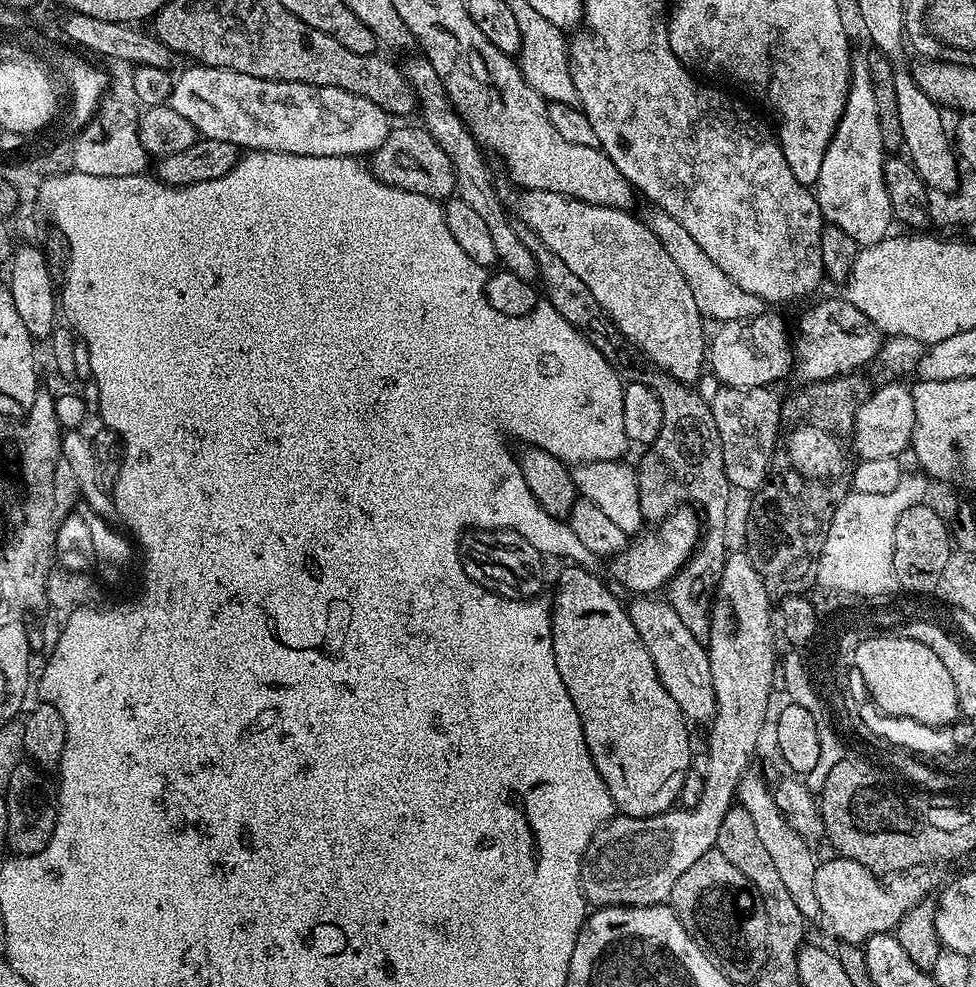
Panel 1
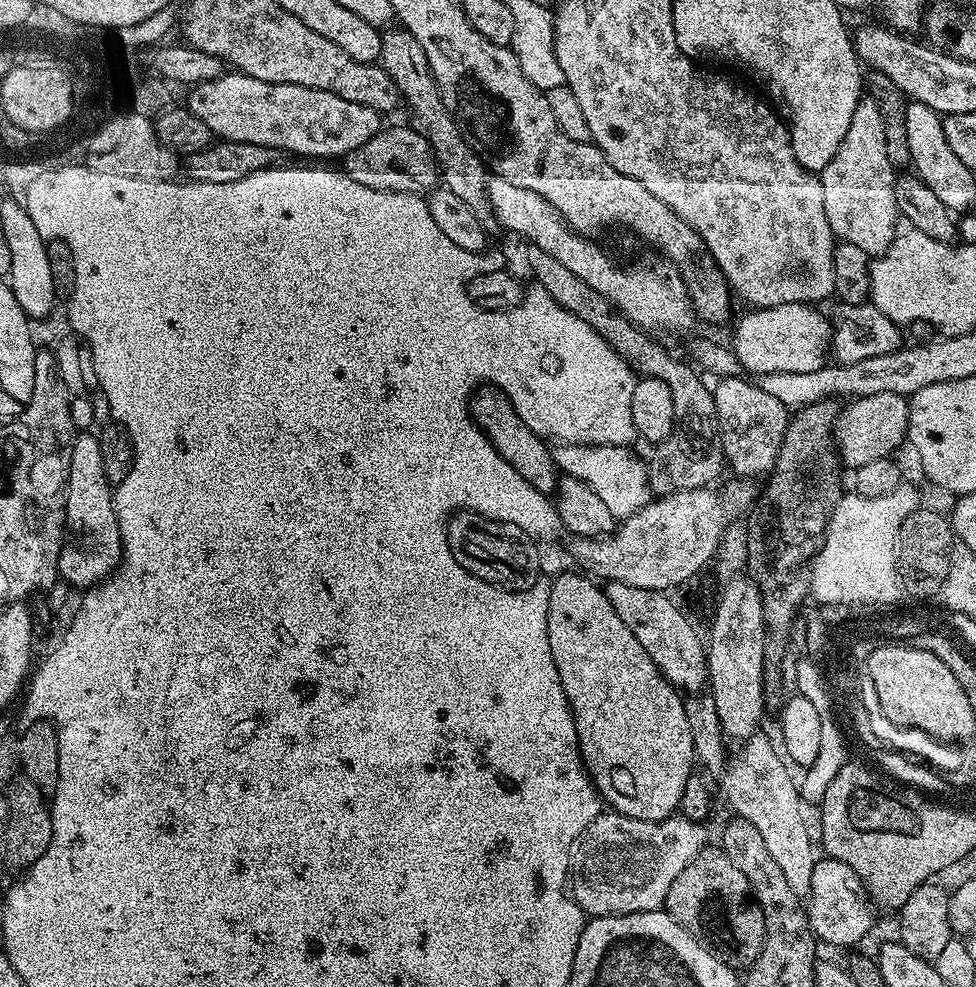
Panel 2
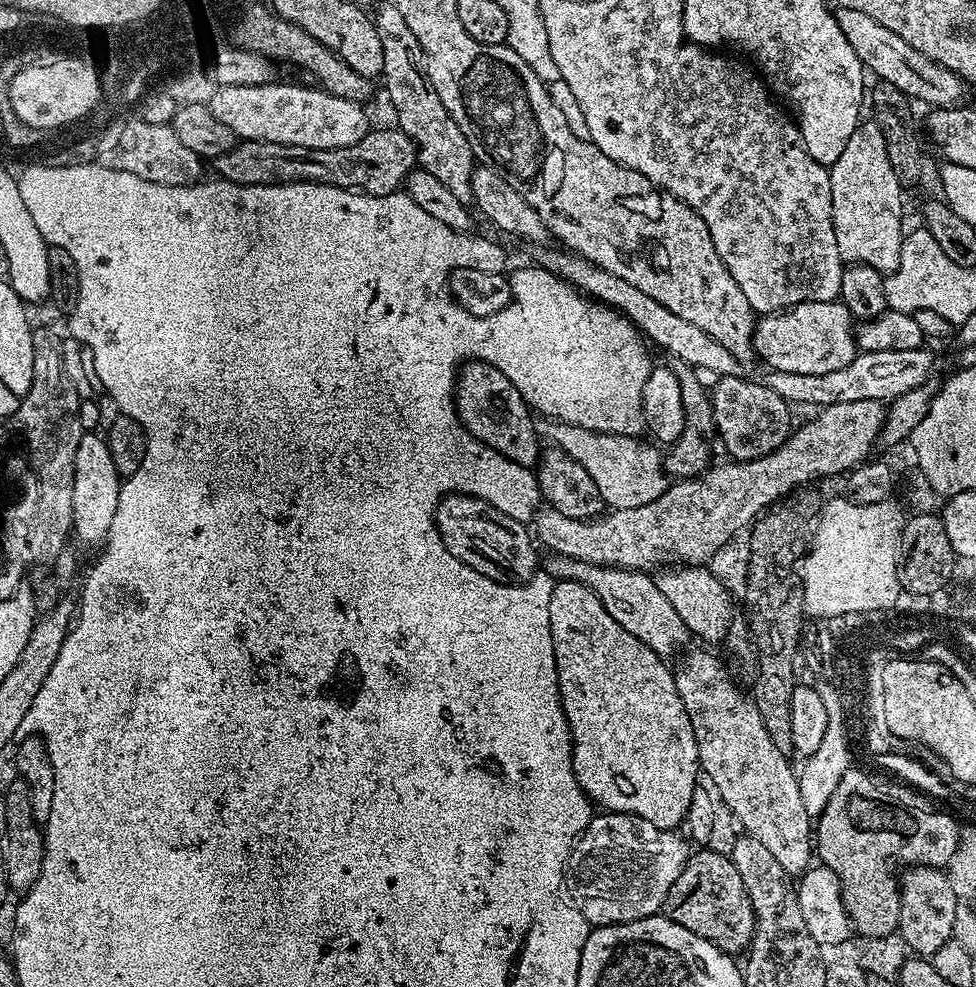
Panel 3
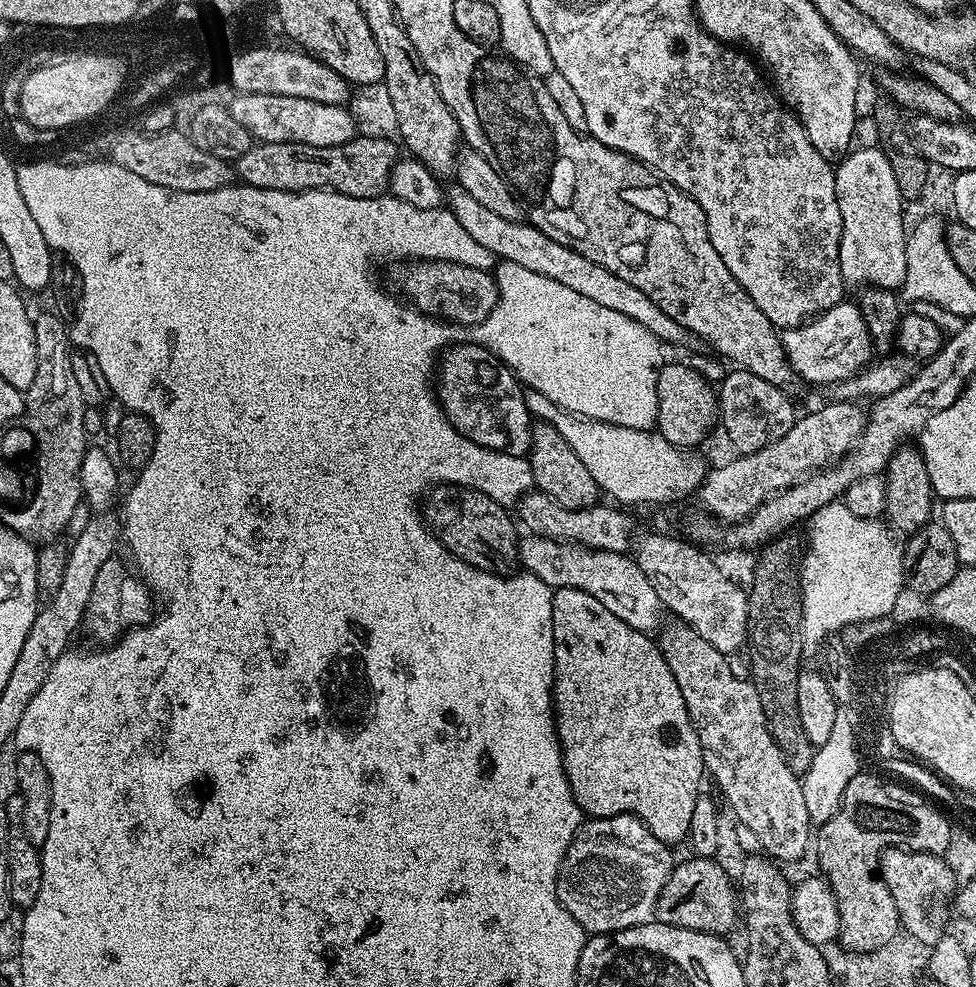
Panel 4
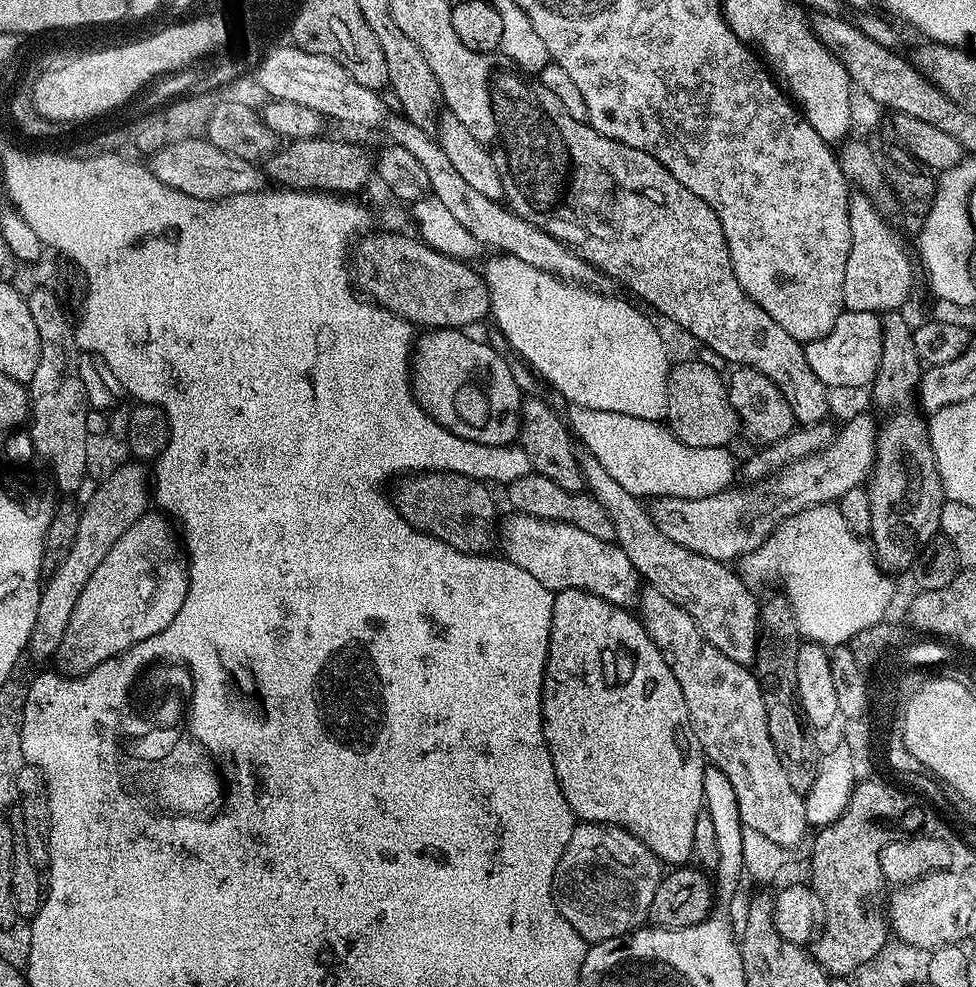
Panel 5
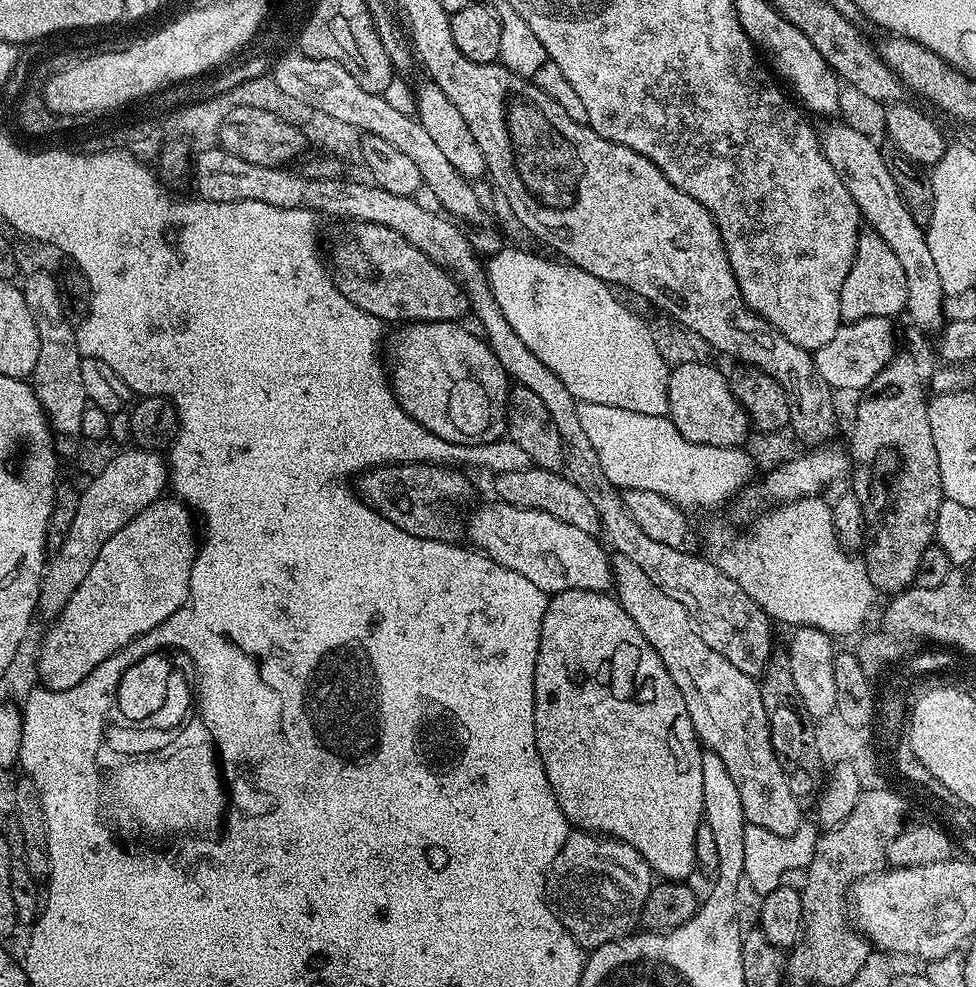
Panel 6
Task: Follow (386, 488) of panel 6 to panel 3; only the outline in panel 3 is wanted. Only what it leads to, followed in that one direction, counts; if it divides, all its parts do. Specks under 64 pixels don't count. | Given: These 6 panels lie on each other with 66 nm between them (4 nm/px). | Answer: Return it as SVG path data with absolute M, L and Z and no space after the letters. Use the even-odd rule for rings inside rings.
M459 494L444 495L436 504L435 517L436 529L446 550L454 554L458 562L470 566L470 570L478 570L478 574L499 584L527 584L533 579L531 576L536 568L538 572L537 545L524 520L515 520L510 514L502 514L502 510L476 496Z

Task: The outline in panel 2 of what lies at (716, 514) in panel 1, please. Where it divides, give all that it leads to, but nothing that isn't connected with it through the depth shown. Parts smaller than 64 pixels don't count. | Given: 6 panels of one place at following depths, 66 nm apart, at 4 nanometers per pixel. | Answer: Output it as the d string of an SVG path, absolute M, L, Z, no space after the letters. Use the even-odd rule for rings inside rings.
M529 247L527 251L528 268L534 278L532 280L544 287L550 297L554 298L554 302L577 315L594 331L604 336L636 374L666 382L674 404L674 422L668 437L651 449L652 457L647 457L649 489L656 496L665 496L671 492L715 485L715 480L726 472L726 465L720 445L718 410L714 406L712 388L704 385L705 377L687 359L684 361L671 356L656 341L659 339L630 323L622 313L616 311L610 301L598 294L598 290L586 286L586 282L582 282L578 274L566 270L566 266L558 262L558 258L546 254L546 250L534 247Z

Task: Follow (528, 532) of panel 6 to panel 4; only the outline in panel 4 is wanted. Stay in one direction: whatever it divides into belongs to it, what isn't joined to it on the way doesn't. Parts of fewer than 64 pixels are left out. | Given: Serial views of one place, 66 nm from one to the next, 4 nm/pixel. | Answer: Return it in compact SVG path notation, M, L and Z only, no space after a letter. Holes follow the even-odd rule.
M525 535L519 541L520 559L523 571L529 576L542 578L546 586L553 590L573 588L586 590L614 614L622 618L626 626L639 632L655 633L661 627L660 612L662 605L650 578L642 574L631 555L622 552L607 552L597 548L584 548L581 544L569 544L567 540L551 540L549 536Z

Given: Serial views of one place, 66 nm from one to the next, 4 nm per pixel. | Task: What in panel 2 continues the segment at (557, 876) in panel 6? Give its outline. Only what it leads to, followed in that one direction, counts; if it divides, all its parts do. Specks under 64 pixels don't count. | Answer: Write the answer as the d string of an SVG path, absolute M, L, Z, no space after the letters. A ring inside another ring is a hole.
M615 810L601 811L576 841L570 853L570 895L585 914L594 916L621 916L639 912L655 912L664 908L664 899L670 885L690 862L709 843L703 823L685 820L673 814L667 820L639 820L624 816Z

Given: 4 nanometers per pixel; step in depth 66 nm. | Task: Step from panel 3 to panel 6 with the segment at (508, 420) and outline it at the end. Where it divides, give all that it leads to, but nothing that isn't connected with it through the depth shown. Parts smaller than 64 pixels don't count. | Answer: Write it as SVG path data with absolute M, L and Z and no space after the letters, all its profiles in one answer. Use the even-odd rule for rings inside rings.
M443 320L442 322L422 322L414 324L405 323L404 328L396 336L396 341L392 344L392 368L390 364L390 387L392 393L396 395L396 400L402 406L402 410L406 410L406 414L410 414L410 418L414 418L414 422L418 422L422 426L426 426L426 430L430 430L443 440L449 440L452 444L466 444L469 446L492 446L497 442L499 436L505 435L508 427L508 394L510 391L510 377L504 371L503 366L498 362L496 355L492 353L492 348L488 341L476 336L468 328L463 328L463 323L455 320Z

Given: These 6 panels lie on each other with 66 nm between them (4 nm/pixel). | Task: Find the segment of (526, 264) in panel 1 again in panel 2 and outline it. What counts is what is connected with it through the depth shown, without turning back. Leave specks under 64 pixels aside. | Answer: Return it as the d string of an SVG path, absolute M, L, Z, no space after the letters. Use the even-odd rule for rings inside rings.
M403 26L385 27L380 38L378 63L386 70L386 74L390 74L394 86L400 92L403 107L408 107L407 123L418 134L422 134L422 138L426 138L426 142L432 147L443 187L450 189L460 201L470 206L470 210L474 210L474 218L478 218L485 232L499 233L500 223L496 221L488 201L489 173L486 171L486 165L468 143L455 116L446 110L430 66L426 62L426 50L418 46L418 38L414 38L414 34L410 34Z

